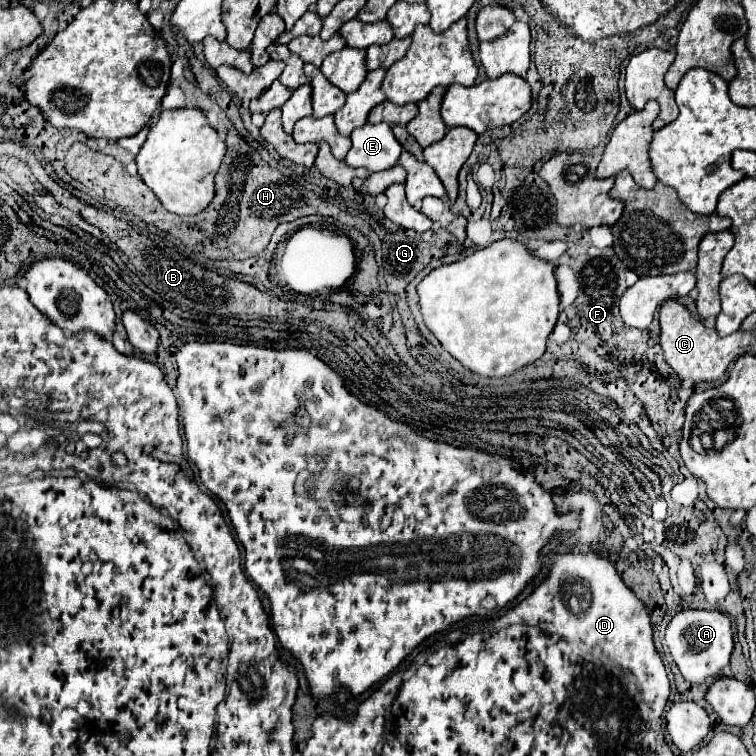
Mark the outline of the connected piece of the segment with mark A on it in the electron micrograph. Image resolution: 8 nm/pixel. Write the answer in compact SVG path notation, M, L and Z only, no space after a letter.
M682 610L666 628L666 644L680 674L690 684L702 684L706 678L720 676L730 662L734 650L730 618L718 610Z

